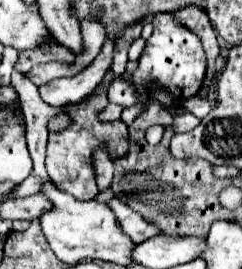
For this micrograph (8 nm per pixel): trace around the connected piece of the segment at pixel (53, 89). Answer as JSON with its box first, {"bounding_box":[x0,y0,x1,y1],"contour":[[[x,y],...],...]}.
{"bounding_box":[39,40,113,108],"contour":[[[105,40],[99,56],[87,68],[83,68],[77,76],[57,78],[57,80],[41,86],[39,88],[41,98],[47,104],[59,106],[59,108],[65,106],[67,102],[83,100],[103,80],[103,74],[111,68],[111,60],[113,60],[113,42]]]}

